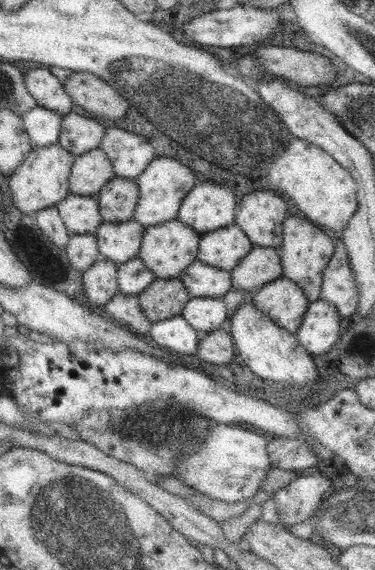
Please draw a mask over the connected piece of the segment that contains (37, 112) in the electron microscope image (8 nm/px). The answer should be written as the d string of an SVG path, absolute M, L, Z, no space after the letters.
M41 106L34 107L30 112L21 115L34 147L58 144L63 117L62 113L56 113Z

